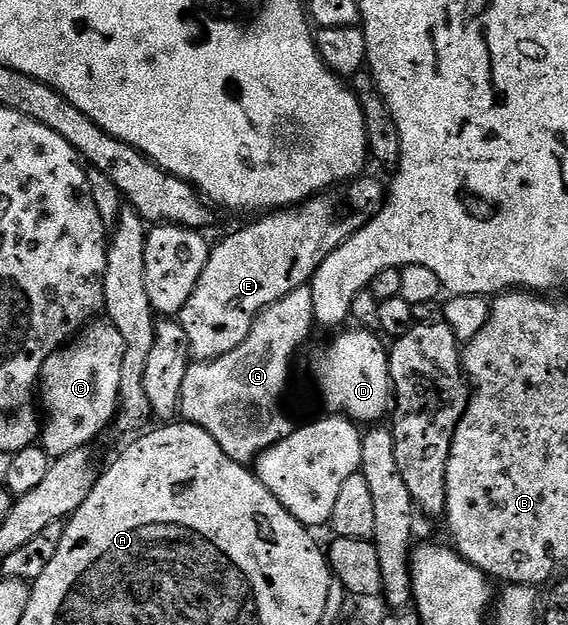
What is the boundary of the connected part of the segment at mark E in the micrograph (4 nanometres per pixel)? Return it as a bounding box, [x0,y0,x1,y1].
[178,176,386,361]

